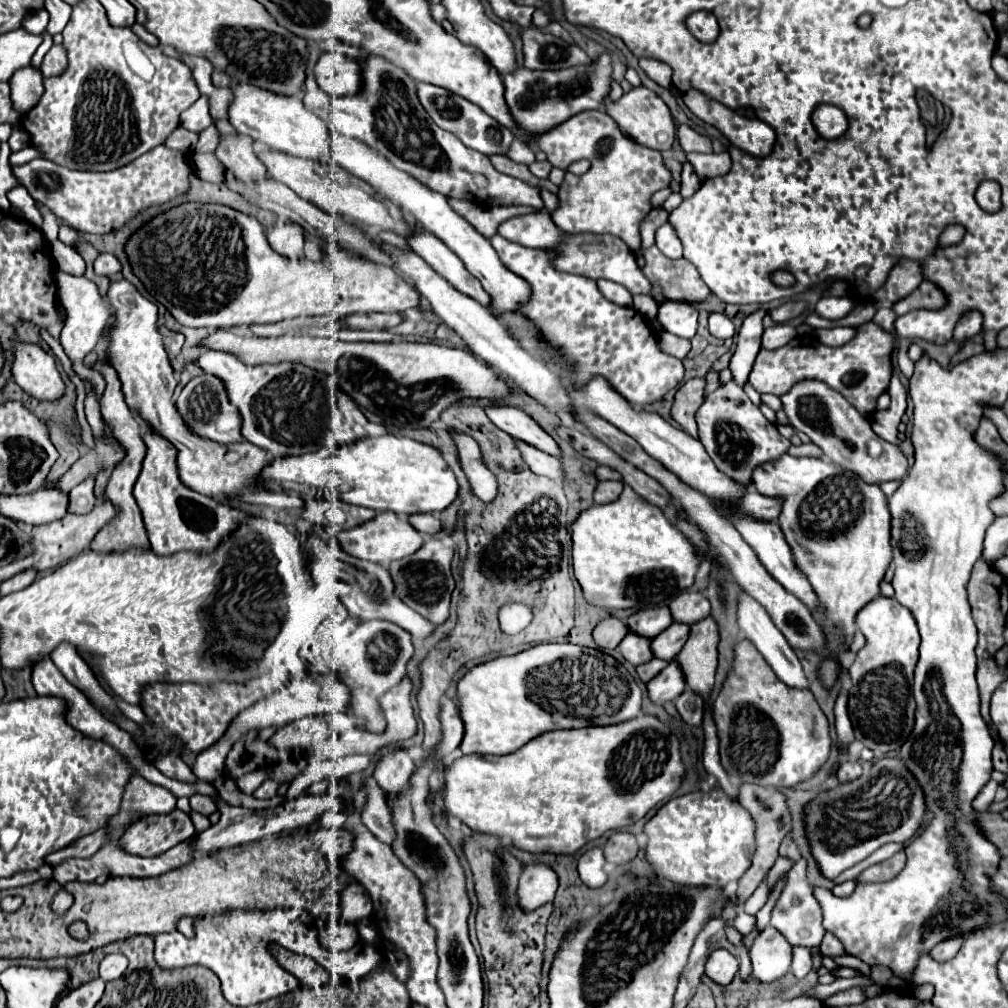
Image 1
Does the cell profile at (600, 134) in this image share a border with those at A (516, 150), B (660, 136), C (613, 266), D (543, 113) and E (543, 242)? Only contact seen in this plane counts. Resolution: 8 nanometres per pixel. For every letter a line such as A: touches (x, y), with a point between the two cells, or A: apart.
A: touches (528, 143)
B: touches (628, 136)
C: touches (606, 233)
D: touches (562, 122)
E: touches (556, 224)

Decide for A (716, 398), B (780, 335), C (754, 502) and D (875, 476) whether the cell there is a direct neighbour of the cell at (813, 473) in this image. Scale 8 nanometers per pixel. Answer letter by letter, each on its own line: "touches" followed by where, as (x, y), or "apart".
A: touches (762, 464)
B: apart
C: touches (771, 496)
D: touches (850, 472)

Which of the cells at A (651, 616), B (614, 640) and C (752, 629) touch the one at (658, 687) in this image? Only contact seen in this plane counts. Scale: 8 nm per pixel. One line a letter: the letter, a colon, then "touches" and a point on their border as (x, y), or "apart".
A: apart
B: apart
C: apart

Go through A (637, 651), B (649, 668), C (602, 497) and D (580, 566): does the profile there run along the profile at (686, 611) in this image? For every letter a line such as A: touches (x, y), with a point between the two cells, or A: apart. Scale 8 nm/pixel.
A: apart
B: apart
C: apart
D: touches (678, 594)

